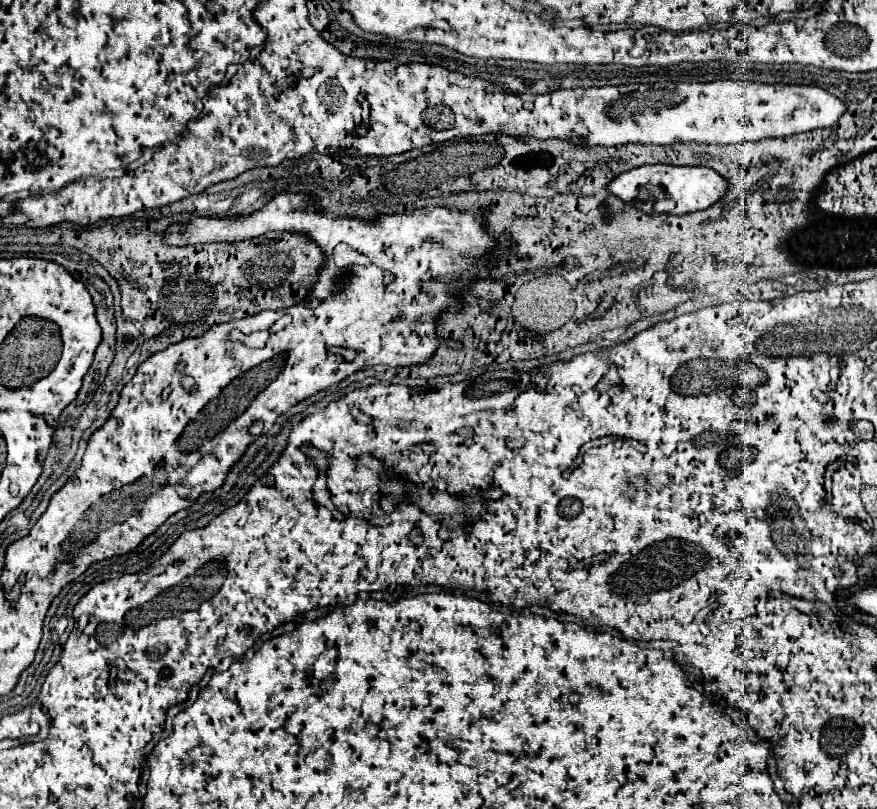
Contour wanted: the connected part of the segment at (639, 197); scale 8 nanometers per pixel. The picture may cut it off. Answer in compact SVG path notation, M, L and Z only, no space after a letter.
M642 165L618 175L610 185L608 191L620 197L626 203L632 203L644 213L652 213L652 205L660 199L674 199L676 209L674 215L684 215L690 211L708 209L716 201L720 201L728 191L728 181L720 177L710 167L676 167L676 165Z

